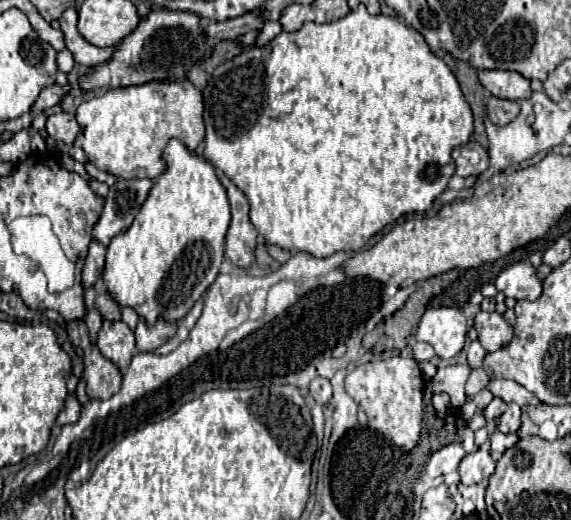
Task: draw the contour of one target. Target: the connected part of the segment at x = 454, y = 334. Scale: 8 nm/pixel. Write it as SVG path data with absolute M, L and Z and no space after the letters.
M429 307L419 323L417 341L433 345L441 359L455 357L467 337L467 319L459 307Z

